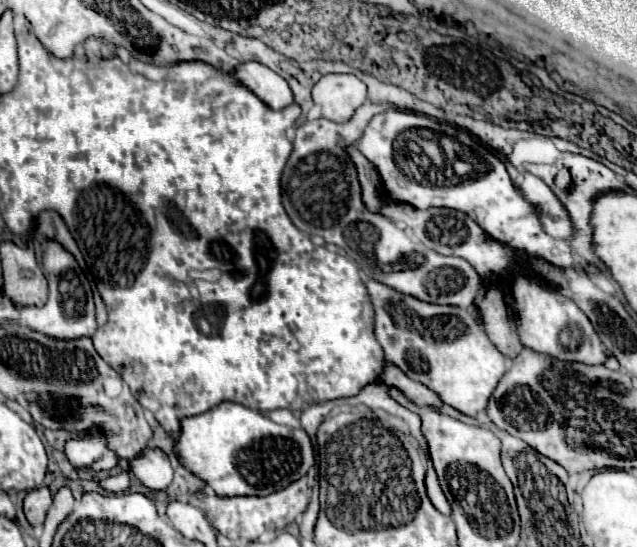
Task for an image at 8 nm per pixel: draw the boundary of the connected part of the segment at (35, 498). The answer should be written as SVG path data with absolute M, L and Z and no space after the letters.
M47 486L29 490L25 496L25 502L23 502L23 510L25 510L29 524L33 524L33 526L43 524L49 506L51 506L51 492Z

